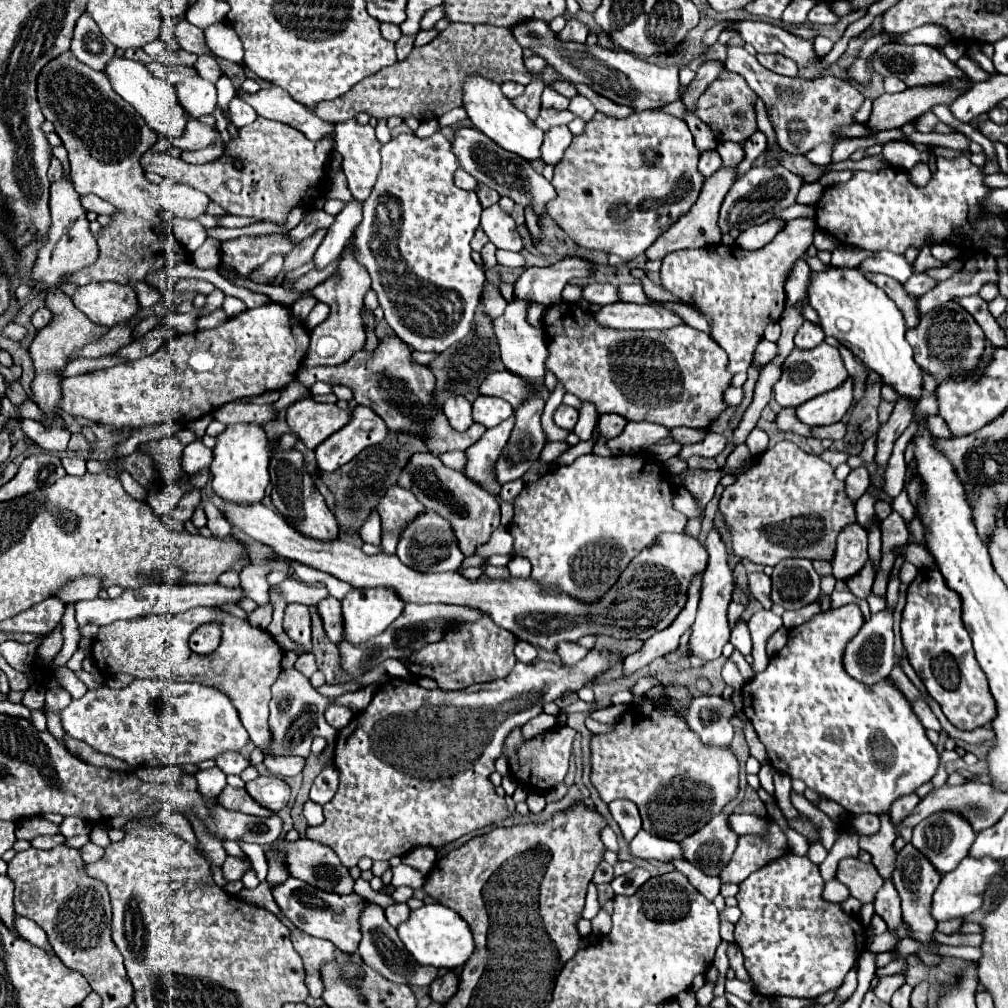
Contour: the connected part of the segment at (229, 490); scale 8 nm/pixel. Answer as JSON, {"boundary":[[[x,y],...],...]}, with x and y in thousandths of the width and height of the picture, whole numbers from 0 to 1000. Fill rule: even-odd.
{"boundary":[[[250,420],[226,422],[214,434],[212,457],[208,461],[212,489],[228,499],[254,499],[254,497],[258,497],[264,489],[266,479],[268,479],[268,469],[266,469],[268,451],[270,451],[268,438],[264,434],[264,428],[258,422],[250,422]]]}

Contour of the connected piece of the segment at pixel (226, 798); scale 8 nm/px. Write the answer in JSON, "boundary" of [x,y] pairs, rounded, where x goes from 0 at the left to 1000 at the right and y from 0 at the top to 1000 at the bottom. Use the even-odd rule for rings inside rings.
{"boundary":[[[228,779],[222,781],[222,785],[218,787],[216,795],[224,801],[224,803],[234,803],[246,809],[254,809],[254,811],[268,811],[272,809],[268,803],[262,803],[260,799],[256,799],[246,787],[244,783],[232,783]]]}

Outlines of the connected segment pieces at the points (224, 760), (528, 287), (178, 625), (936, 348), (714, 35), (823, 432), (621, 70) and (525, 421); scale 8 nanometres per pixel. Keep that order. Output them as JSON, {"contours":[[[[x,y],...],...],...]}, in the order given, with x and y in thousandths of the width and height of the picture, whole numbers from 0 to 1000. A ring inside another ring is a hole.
{"contours":[[[[224,747],[224,749],[214,751],[214,759],[224,769],[238,769],[246,761],[246,755],[238,747]]],[[[562,255],[546,265],[524,265],[510,281],[510,293],[546,305],[558,299],[558,287],[567,275],[581,273],[585,273],[585,263],[575,255]]],[[[188,604],[177,610],[147,610],[137,614],[113,616],[99,622],[99,628],[91,639],[91,653],[100,668],[115,670],[129,668],[131,672],[147,674],[175,674],[175,676],[194,676],[200,680],[216,682],[220,688],[228,689],[232,695],[240,719],[244,721],[248,733],[254,741],[264,741],[268,735],[266,719],[266,697],[268,682],[278,670],[280,644],[274,640],[268,628],[250,622],[246,616],[232,610],[224,610],[214,604]],[[206,616],[220,616],[220,636],[208,650],[196,650],[188,646],[187,634],[194,622]]],[[[929,305],[927,309],[913,313],[911,322],[899,328],[899,338],[907,346],[909,360],[925,370],[931,378],[938,374],[960,372],[972,358],[978,344],[976,328],[956,305]]],[[[714,21],[714,23],[710,23],[706,29],[702,29],[702,31],[698,33],[698,37],[696,37],[698,45],[708,45],[710,39],[712,39],[712,35],[718,31],[718,27],[720,27],[720,21]]],[[[827,420],[827,422],[823,422],[823,424],[804,424],[804,428],[806,428],[806,432],[810,434],[810,436],[835,436],[837,434],[837,430],[839,430],[839,422],[837,420]]],[[[522,19],[522,23],[514,23],[514,27],[506,29],[510,39],[518,45],[518,49],[526,49],[530,55],[538,57],[550,70],[554,70],[560,78],[565,82],[579,82],[591,92],[617,102],[625,104],[631,110],[639,108],[651,108],[661,102],[667,102],[673,98],[673,64],[651,64],[643,63],[639,59],[633,59],[621,51],[603,49],[593,43],[560,43],[554,41],[554,33],[546,29],[544,23],[538,23],[536,19]]],[[[534,392],[522,396],[522,400],[510,406],[512,424],[500,441],[498,451],[490,459],[490,473],[496,481],[516,475],[536,453],[536,447],[542,439],[540,428],[536,424],[538,406],[540,396]]]]}

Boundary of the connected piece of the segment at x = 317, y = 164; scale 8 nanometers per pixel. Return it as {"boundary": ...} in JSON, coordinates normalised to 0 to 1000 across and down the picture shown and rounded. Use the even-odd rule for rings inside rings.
{"boundary":[[[256,116],[248,124],[236,128],[236,134],[224,142],[222,154],[214,160],[188,164],[169,152],[153,154],[147,150],[141,154],[141,166],[143,170],[153,170],[161,176],[171,176],[177,182],[202,189],[228,213],[270,219],[282,225],[292,205],[298,201],[306,203],[323,191],[323,160],[329,148],[331,138],[308,142],[308,138],[304,138],[296,128]],[[232,160],[238,160],[240,168],[234,168]]]}

